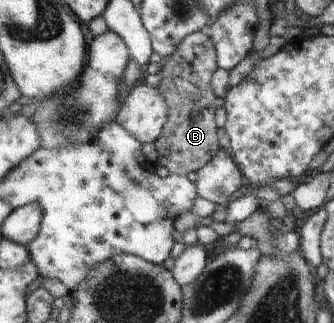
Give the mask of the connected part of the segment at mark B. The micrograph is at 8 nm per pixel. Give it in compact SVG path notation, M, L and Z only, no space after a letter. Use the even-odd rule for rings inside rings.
M200 31L190 35L180 46L178 52L170 58L166 66L161 70L163 76L160 89L170 104L170 120L166 125L163 137L156 143L159 153L159 165L165 166L170 173L187 175L189 172L199 172L222 149L219 137L219 126L216 115L220 110L219 96L214 92L212 81L214 73L219 69L216 43L209 36L208 31Z

